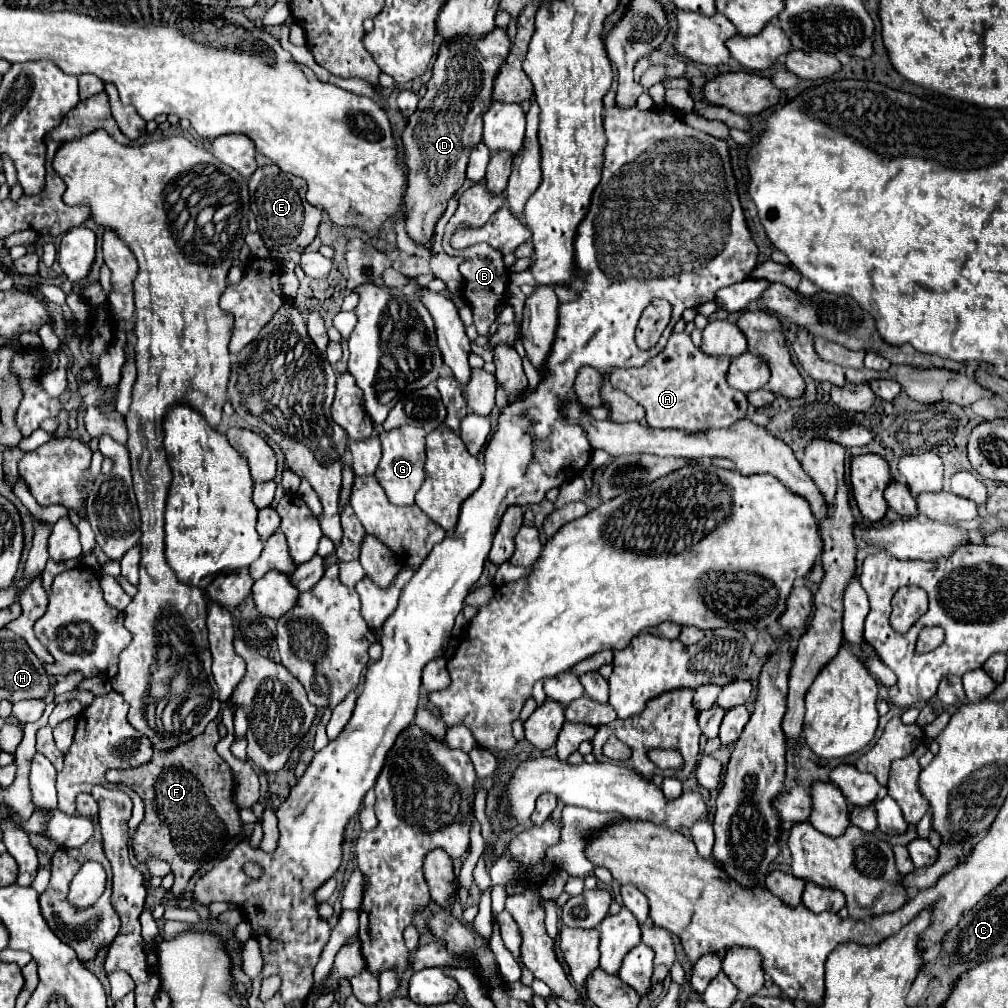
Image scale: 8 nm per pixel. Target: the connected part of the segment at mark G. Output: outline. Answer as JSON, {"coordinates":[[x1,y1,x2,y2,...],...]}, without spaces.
{"coordinates":[[404,425,380,435,382,461,376,469,376,479,394,505,414,505,414,495,424,483,424,429]]}

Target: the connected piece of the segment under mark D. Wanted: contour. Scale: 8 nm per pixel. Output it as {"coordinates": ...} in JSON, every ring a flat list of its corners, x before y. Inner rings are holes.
{"coordinates":[[494,29,482,41,454,39,440,47,438,59,428,81,426,95,418,101,416,113,408,117,402,133,402,145,408,167,406,187,406,231,408,235,430,247,434,225,446,211,448,199,462,187,466,165,474,145,482,141,482,117,492,103,492,83,510,51,506,31]]}

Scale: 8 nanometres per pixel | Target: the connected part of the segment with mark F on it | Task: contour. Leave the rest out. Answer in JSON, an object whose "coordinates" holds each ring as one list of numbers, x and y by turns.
{"coordinates":[[212,721,202,735,172,749,170,753,156,751,152,761,140,767,124,773,106,773,108,781,124,783,142,797,146,815,132,837,132,851,138,863,146,861,150,855,158,855,172,865,176,879,170,891,176,899,182,897,188,879,242,831,240,809,234,803,236,781,228,763,214,749,218,741,220,735]]}

